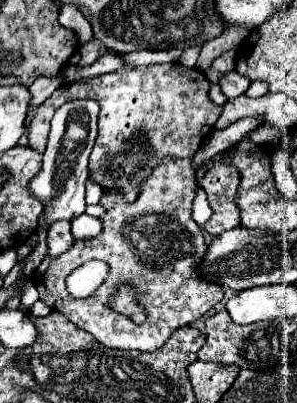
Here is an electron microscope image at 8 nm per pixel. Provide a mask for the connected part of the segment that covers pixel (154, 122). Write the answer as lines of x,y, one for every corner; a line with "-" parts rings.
150,64
138,68
120,68
110,74
102,74
96,78
80,80
72,86
58,88
36,112
28,130
28,146
36,152
44,152
50,132
50,120
54,112
68,100
76,98
92,98
100,104
100,120
98,120
98,138
94,150
90,154
90,178
98,182
104,190
120,188
126,192
128,200
138,196
138,186
150,176
150,172
164,160
164,156
186,158
194,156
208,138
208,132
214,130
218,116
222,114
222,106
216,106
210,96
210,82
206,74
198,68
186,68
178,64

